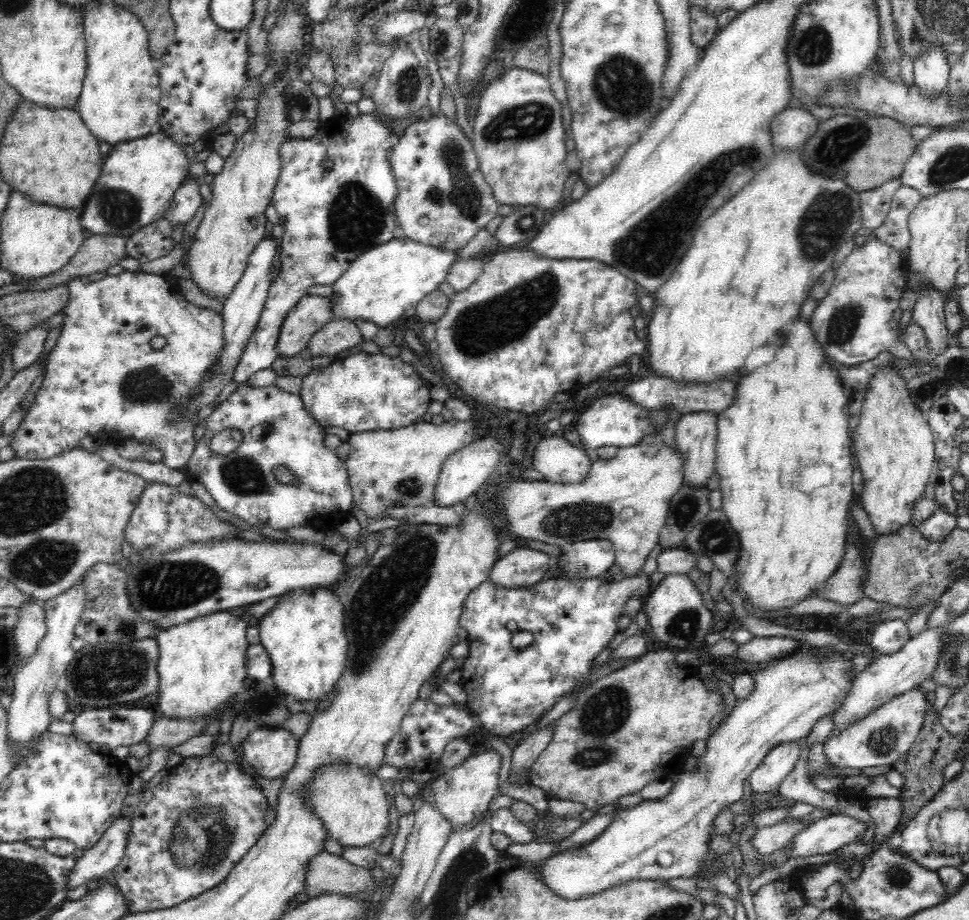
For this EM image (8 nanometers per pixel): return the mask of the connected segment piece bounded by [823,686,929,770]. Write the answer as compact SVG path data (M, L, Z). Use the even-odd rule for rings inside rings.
M920 686L905 690L902 694L871 710L865 717L856 719L844 730L833 730L823 743L828 762L834 767L870 768L891 765L908 752L918 737L924 722L929 702Z

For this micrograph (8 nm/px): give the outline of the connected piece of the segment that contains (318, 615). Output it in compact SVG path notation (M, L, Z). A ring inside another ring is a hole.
M334 591L302 592L284 598L257 623L261 645L272 663L276 689L298 700L326 701L347 661L344 609Z

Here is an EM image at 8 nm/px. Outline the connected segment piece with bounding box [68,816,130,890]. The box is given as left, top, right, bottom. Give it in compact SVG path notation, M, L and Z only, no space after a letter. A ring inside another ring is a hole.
M120 816L114 820L100 840L77 858L74 870L70 872L68 890L86 884L89 880L110 877L124 856L129 831L130 817Z

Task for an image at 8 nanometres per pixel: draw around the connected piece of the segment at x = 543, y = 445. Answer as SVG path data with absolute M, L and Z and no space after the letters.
M544 438L536 444L533 469L544 475L544 481L582 483L592 464L584 449L580 450L565 438Z

